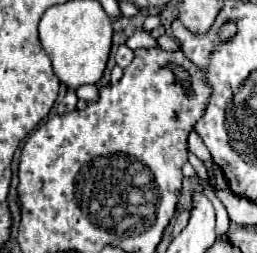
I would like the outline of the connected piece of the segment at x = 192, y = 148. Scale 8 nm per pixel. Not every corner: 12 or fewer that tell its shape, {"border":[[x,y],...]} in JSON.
{"border":[[189,132],[187,148],[209,168],[211,154],[207,152],[201,136]]}

